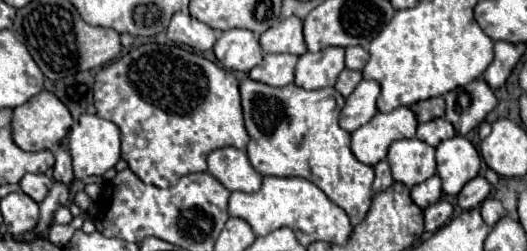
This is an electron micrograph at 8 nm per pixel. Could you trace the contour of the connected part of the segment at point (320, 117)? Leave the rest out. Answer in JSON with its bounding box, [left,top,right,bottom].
[239,79,373,225]

